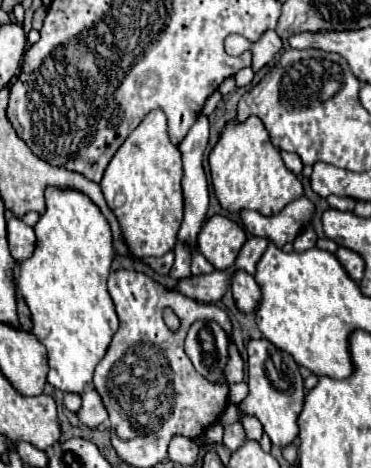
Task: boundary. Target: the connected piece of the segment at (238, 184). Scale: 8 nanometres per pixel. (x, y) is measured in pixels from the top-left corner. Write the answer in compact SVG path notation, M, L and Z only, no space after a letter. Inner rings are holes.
M248 116L242 122L226 122L216 146L208 156L208 162L214 194L222 208L228 212L240 212L248 208L264 216L274 216L288 202L302 196L302 184L294 176L294 172L284 166L280 152L274 148L262 120L258 120L256 116Z

